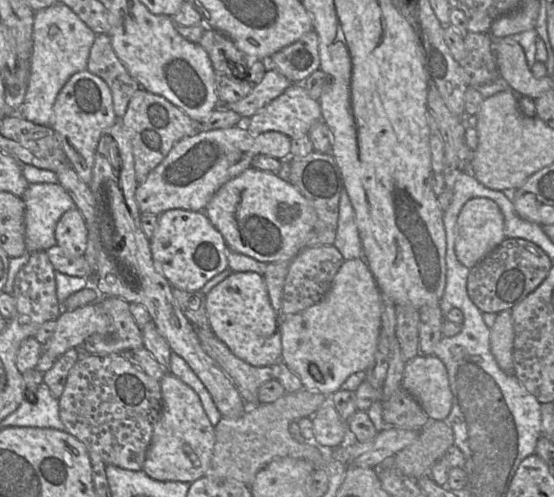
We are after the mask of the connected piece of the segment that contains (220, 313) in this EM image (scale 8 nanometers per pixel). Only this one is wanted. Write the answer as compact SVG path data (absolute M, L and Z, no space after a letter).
M232 272L206 294L205 307L210 329L237 358L256 367L273 366L281 361L283 316L272 308L263 276L255 272Z

